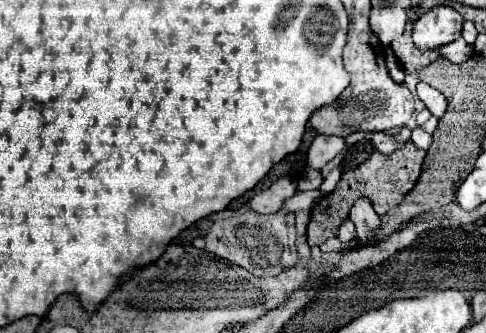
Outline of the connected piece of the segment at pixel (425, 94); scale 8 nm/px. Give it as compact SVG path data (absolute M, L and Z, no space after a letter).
M419 82L417 84L417 94L419 94L419 98L423 100L423 104L429 108L429 112L433 116L441 118L445 114L445 110L447 110L447 98L439 90L435 90L433 86L429 86L425 82Z

